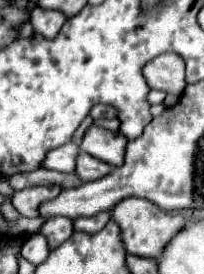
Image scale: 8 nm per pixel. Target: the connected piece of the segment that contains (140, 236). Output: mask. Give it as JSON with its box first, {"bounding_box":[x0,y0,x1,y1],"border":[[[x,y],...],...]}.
{"bounding_box":[111,197,185,257],"border":[[[127,197],[119,201],[111,213],[113,213],[113,221],[121,229],[121,241],[127,253],[139,253],[141,257],[161,257],[163,247],[185,225],[181,215],[171,215],[167,211],[161,211],[155,203],[139,197]]]}

